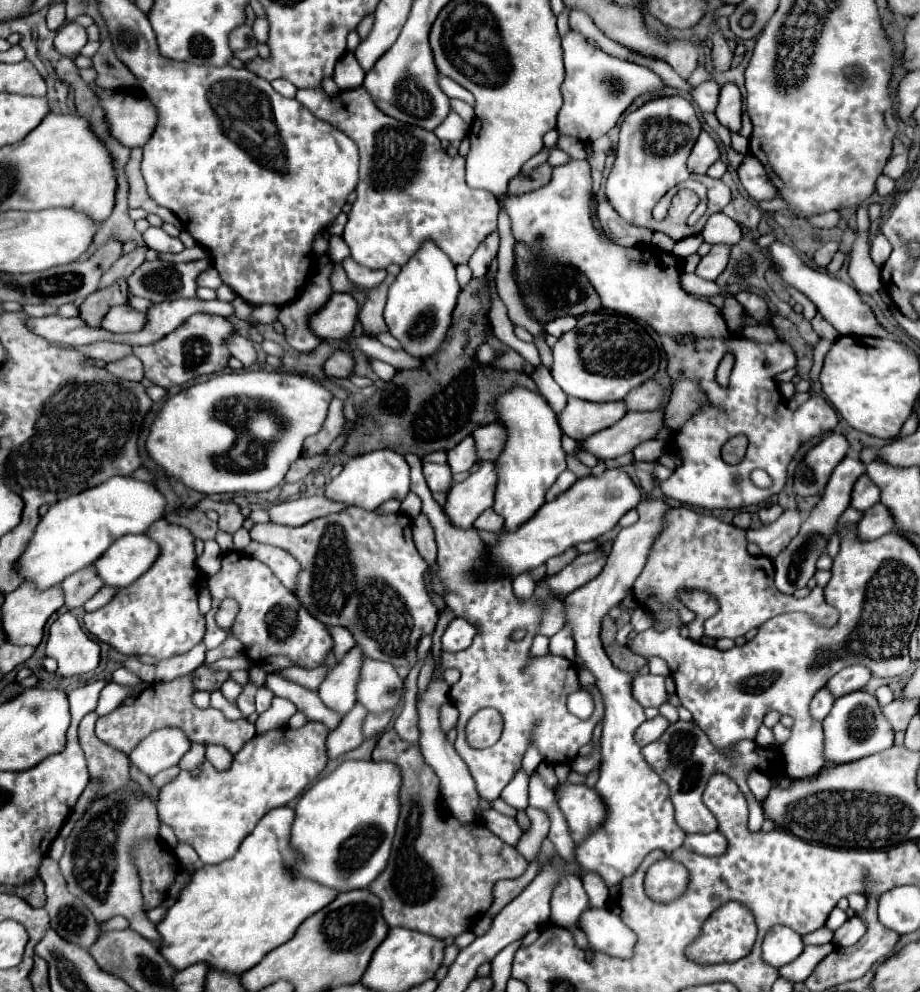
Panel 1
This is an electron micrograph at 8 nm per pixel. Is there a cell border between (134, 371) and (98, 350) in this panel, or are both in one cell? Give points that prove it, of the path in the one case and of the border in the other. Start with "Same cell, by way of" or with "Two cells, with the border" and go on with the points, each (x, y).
Two cells, with the border (106, 363), (121, 361), (123, 358), (132, 355)

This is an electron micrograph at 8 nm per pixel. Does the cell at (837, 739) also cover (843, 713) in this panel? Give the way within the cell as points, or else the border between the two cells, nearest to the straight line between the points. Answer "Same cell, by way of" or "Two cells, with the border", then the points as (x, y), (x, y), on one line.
Same cell, by way of (837, 726)

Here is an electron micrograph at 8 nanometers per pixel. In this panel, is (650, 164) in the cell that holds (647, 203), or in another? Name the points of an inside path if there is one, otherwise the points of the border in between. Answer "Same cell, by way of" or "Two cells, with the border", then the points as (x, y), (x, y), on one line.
Same cell, by way of (646, 184)

